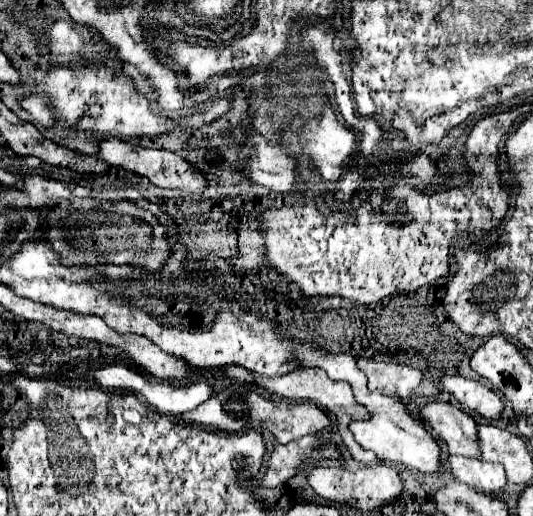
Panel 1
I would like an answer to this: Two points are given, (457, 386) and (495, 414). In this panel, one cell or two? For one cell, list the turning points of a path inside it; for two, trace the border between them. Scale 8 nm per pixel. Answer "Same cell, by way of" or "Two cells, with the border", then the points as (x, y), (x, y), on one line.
Same cell, by way of (472, 390)

